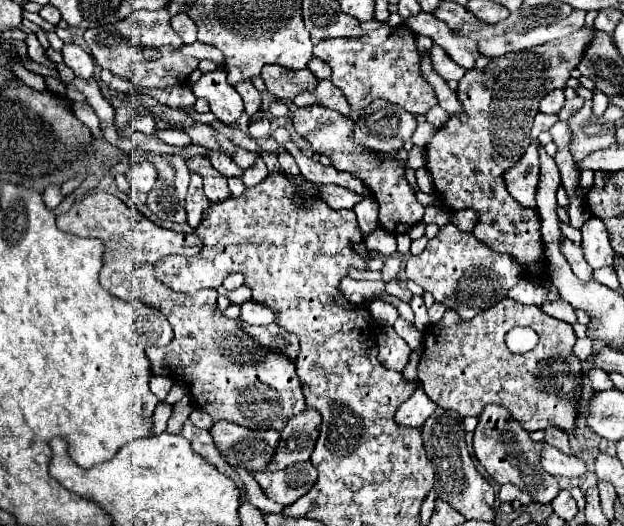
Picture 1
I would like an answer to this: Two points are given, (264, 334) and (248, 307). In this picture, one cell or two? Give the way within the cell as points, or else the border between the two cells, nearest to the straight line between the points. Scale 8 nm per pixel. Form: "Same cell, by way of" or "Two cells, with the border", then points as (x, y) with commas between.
Two cells, with the border (239, 321), (249, 325), (258, 326), (270, 325), (271, 323), (275, 322)

